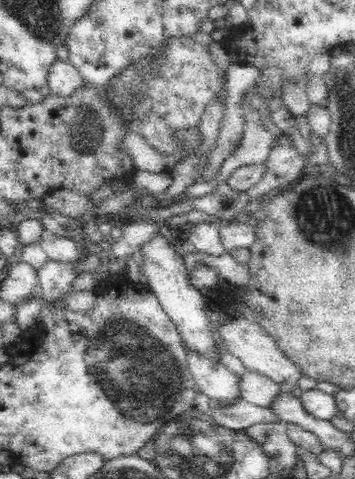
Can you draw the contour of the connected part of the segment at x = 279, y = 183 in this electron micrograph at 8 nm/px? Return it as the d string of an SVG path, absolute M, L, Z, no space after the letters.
M284 133L280 137L274 135L274 141L270 143L270 153L268 153L266 161L262 163L262 177L245 192L250 199L260 199L262 195L266 195L266 193L274 189L280 191L286 189L286 187L297 181L300 171L304 168L304 161L305 158L299 154L294 142L288 135Z

